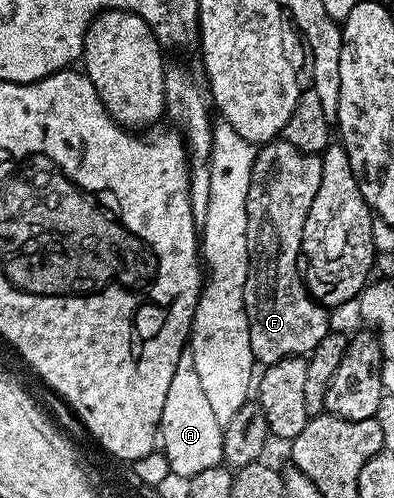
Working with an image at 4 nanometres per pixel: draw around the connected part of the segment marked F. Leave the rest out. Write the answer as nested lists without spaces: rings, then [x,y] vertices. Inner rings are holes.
[[[284,138],[270,140],[257,148],[255,166],[251,170],[251,186],[247,192],[247,242],[249,243],[249,273],[245,287],[245,309],[251,334],[251,350],[258,365],[268,366],[288,356],[305,356],[313,352],[319,342],[331,331],[329,316],[316,299],[309,297],[297,260],[302,259],[301,239],[311,202],[319,191],[319,178],[323,178],[320,155],[300,152]]]

